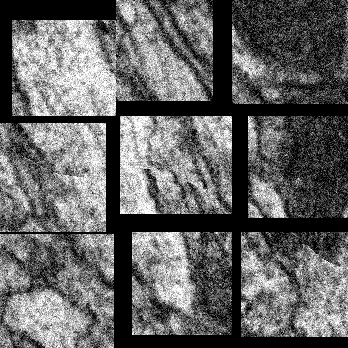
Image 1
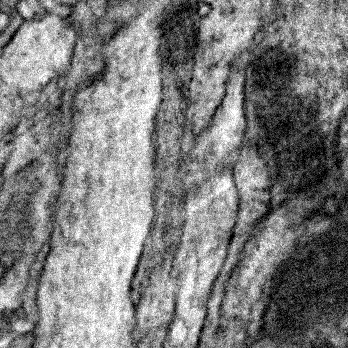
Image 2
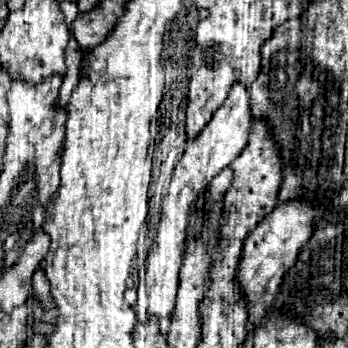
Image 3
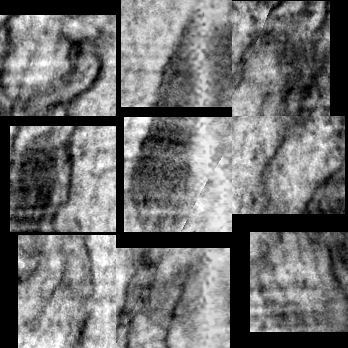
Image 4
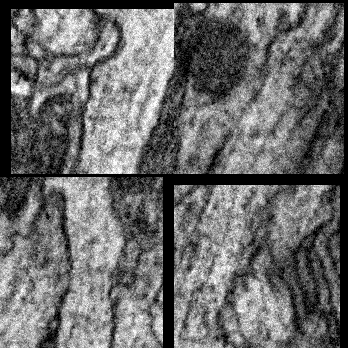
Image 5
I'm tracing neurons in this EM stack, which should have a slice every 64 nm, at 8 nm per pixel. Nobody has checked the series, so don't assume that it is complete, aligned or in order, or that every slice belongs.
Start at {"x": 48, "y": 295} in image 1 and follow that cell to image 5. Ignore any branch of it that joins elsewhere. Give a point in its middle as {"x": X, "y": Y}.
{"x": 67, "y": 24}

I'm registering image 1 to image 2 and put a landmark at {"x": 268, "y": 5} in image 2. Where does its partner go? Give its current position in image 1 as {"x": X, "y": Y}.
{"x": 305, "y": 291}

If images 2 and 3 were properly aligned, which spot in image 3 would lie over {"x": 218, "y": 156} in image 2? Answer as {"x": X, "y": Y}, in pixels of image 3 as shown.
{"x": 217, "y": 156}

